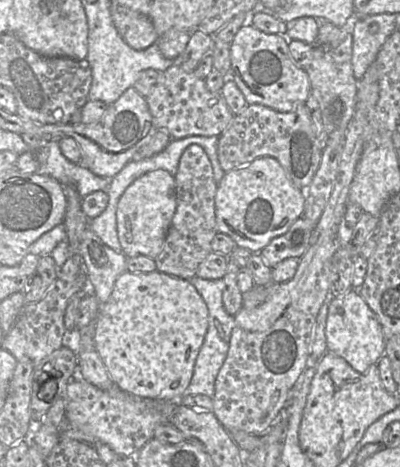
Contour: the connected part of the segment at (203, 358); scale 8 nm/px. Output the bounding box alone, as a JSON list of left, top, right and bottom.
[186,276,235,397]

